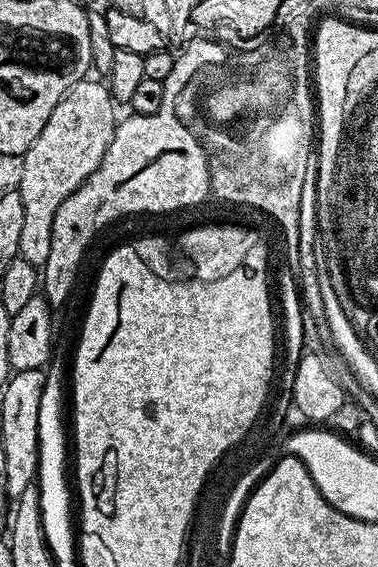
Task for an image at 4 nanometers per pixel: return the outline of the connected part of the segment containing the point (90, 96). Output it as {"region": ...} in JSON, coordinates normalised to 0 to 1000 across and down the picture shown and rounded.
{"region":[[[222,139],[204,145],[185,160],[140,189],[130,217],[108,224],[108,238],[85,252],[56,279],[61,300],[50,305],[45,332],[56,354],[66,358],[66,393],[56,407],[50,451],[98,471],[130,457],[130,429],[140,407],[140,379],[151,365],[193,344],[257,302],[278,266],[304,236],[310,205],[307,180],[294,159],[270,141]]]}

